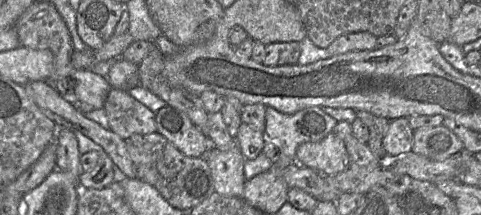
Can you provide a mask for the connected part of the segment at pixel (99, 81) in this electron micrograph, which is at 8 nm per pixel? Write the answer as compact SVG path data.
M90 69L75 70L67 80L54 86L67 102L74 105L86 103L94 109L103 108L111 89L111 85L103 76Z

